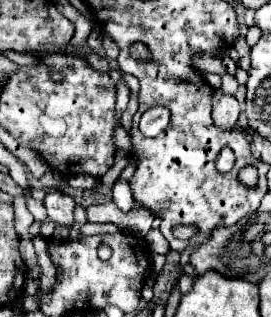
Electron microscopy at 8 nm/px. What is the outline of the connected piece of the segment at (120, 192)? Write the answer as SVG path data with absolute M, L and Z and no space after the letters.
M125 180L115 182L115 186L113 186L113 202L115 202L117 208L119 208L121 212L125 212L125 214L133 210L133 196L131 196L129 184L127 184Z

